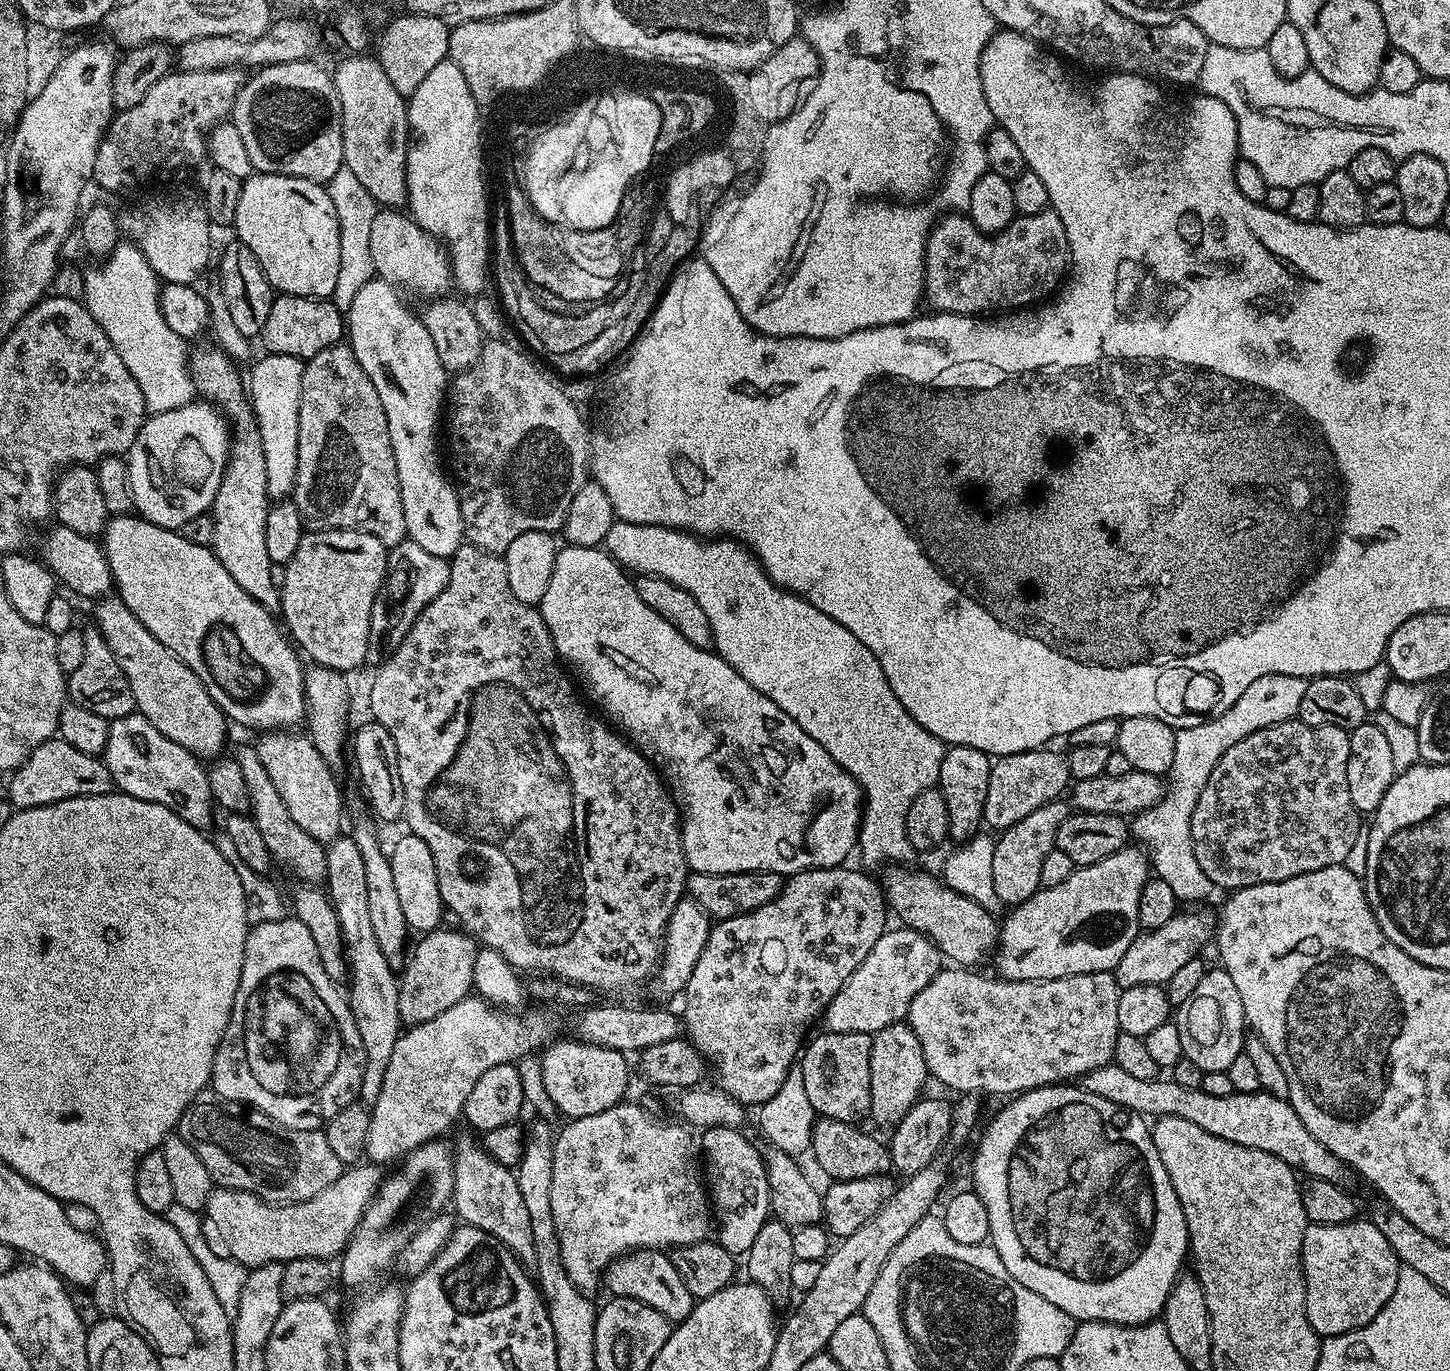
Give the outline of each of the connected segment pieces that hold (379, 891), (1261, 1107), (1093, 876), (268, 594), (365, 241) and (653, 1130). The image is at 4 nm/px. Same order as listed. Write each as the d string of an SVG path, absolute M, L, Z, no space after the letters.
M358 823L352 830L352 837L362 853L366 875L369 917L376 941L391 968L395 970L401 969L406 961L406 936L409 936L410 930L405 920L405 914L402 912L402 906L399 905L399 895L398 890L395 889L391 859L387 851L385 849L384 851L382 850L375 830L368 823Z
M1115 1062L1106 1066L1098 1066L1098 1070L1090 1070L1080 1077L1079 1087L1090 1094L1098 1094L1098 1098L1106 1098L1106 1102L1114 1102L1119 1108L1127 1108L1145 1118L1161 1116L1177 1116L1186 1118L1186 1122L1194 1122L1194 1126L1202 1126L1202 1130L1210 1130L1210 1134L1218 1134L1218 1138L1226 1138L1226 1142L1238 1142L1238 1146L1250 1146L1254 1150L1266 1150L1266 1154L1274 1154L1274 1158L1282 1158L1294 1170L1299 1169L1305 1177L1313 1180L1343 1181L1346 1165L1306 1126L1302 1126L1302 1118L1287 1100L1270 1095L1266 1091L1231 1092L1226 1098L1214 1098L1214 1094L1206 1094L1200 1087L1187 1088L1178 1086L1170 1078L1134 1078L1122 1070Z
M1125 846L1120 851L1110 854L1110 858L1102 858L1102 862L1085 864L1077 867L1075 872L1066 878L1066 882L1058 886L1041 888L1026 902L1015 905L1012 912L1000 924L1000 939L996 945L994 961L996 960L995 971L1005 980L1053 980L1054 978L1066 978L1074 974L1090 974L1091 972L1112 972L1122 962L1122 954L1126 954L1126 949L1130 947L1130 942L1140 935L1142 929L1138 922L1138 898L1142 894L1142 886L1150 879L1150 861L1146 855L1145 849L1140 846Z
M215 346L193 351L190 356L192 380L197 393L205 401L211 402L230 421L230 432L234 439L230 444L230 459L224 469L222 486L214 498L210 515L214 522L214 538L210 545L218 562L226 566L230 578L261 604L263 608L276 610L280 607L280 589L274 586L270 575L273 564L270 554L266 554L266 514L270 507L270 497L266 486L266 458L260 445L260 431L256 425L256 415L252 413L246 384L237 365L225 352Z
M340 168L338 174L328 180L326 187L338 218L338 282L334 282L330 299L341 310L347 310L358 290L362 290L362 286L366 286L374 275L370 258L370 225L374 222L378 205L366 186L362 186L362 182L358 182L357 176L350 174L348 168Z
M621 1102L601 1113L569 1119L568 1125L555 1133L550 1210L554 1214L560 1243L560 1261L577 1288L599 1289L608 1265L625 1252L634 1252L637 1248L671 1250L709 1239L710 1196L702 1175L698 1140L691 1136L693 1133L683 1123L675 1123L663 1124L646 1109Z

